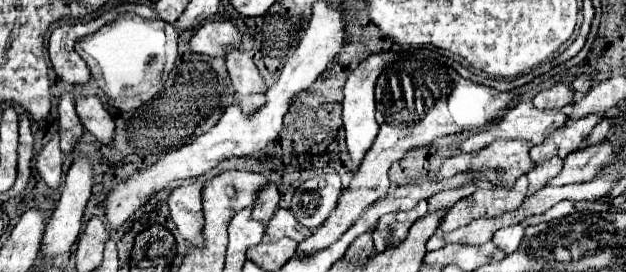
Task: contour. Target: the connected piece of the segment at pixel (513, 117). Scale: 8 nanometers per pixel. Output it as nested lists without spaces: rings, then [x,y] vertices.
[[[523,101],[507,111],[503,119],[489,129],[475,133],[461,143],[463,151],[477,151],[495,139],[527,139],[529,143],[541,143],[557,127],[565,125],[569,117],[561,109],[537,109],[533,103]]]

